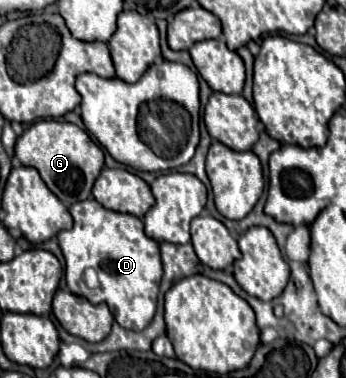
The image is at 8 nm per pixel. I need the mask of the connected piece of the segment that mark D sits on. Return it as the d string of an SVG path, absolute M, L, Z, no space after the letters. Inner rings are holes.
M95 199L73 203L69 211L75 223L71 229L57 235L65 257L65 281L69 291L73 295L85 297L93 305L107 303L121 327L133 331L145 329L155 315L159 283L163 277L159 243L145 235L143 221L139 217L109 211ZM89 267L99 275L97 289L89 289L83 281L83 273Z

